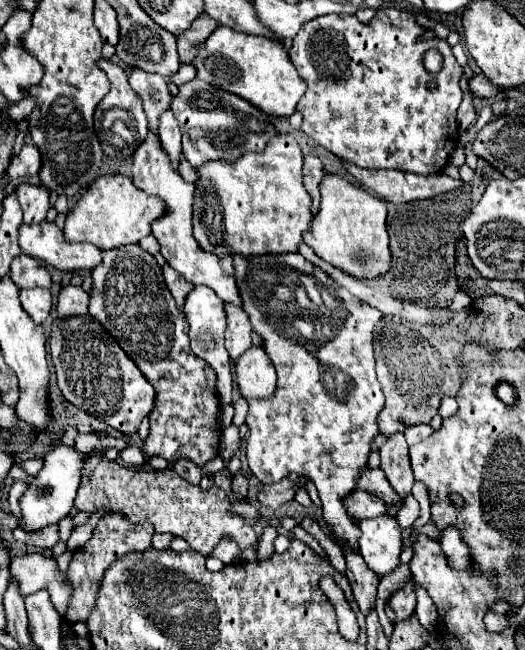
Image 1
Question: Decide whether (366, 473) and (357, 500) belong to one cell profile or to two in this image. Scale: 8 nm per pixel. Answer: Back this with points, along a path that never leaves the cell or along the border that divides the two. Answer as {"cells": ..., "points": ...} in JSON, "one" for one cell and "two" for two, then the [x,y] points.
{"cells":"two","points":[[356,489],[364,490],[365,492],[370,492],[371,494],[374,494],[375,496],[381,498],[381,500],[384,500],[386,504]]}

